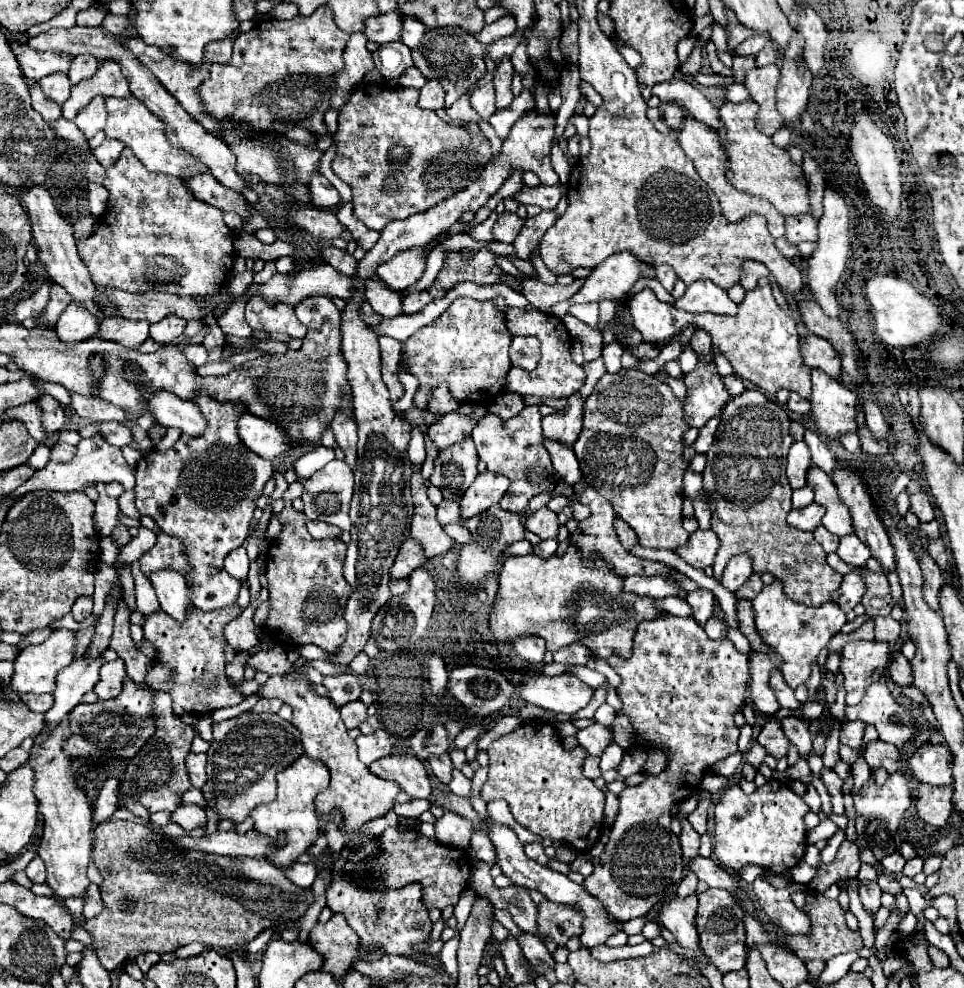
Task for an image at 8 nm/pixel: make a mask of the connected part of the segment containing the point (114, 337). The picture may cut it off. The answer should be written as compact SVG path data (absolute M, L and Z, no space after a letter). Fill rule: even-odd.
M103 319L97 337L121 343L131 349L139 349L139 345L149 339L149 323L129 319Z

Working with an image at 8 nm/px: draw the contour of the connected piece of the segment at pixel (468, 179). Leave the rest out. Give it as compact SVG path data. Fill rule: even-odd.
M361 83L339 109L339 125L333 135L337 151L331 167L353 189L353 215L369 229L381 231L395 219L407 219L413 213L435 207L439 201L471 185L491 159L491 145L483 133L469 135L465 129L441 121L435 111L421 109L417 101L419 91L411 87L387 89Z

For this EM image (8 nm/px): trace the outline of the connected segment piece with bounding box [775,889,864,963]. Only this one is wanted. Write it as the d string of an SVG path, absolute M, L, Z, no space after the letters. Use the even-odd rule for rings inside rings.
M805 891L805 915L811 921L811 931L809 935L791 935L787 931L783 931L781 927L775 927L777 933L777 941L791 951L793 955L797 955L803 963L813 961L813 959L821 959L821 961L829 961L831 957L839 955L839 953L847 953L850 951L860 951L863 947L863 941L859 933L851 931L845 923L845 913L839 907L837 901L827 899L821 893L813 893L813 891Z

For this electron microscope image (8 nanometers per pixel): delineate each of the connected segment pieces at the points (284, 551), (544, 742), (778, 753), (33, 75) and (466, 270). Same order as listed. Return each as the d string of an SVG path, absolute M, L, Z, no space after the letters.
M295 481L283 493L285 507L279 515L283 525L279 535L271 541L267 555L267 581L269 581L269 599L271 611L267 619L269 633L287 647L301 647L305 643L319 645L323 651L331 653L339 643L347 625L343 623L343 607L347 595L351 595L351 585L343 577L343 561L347 545L341 539L313 539L305 529L305 515L295 511L291 501L303 495L303 483Z
M533 719L493 741L487 753L489 779L481 789L483 801L505 799L517 823L537 833L549 833L549 839L571 845L575 851L587 853L597 843L605 795L583 775L587 751L581 745L567 751L551 723Z
M769 719L769 721L763 725L757 741L759 741L759 743L767 749L767 753L773 755L775 759L785 757L787 751L789 751L789 745L791 745L789 739L785 737L783 729L781 729L781 723L775 721L775 719Z
M9 39L9 45L11 45L11 51L15 53L21 69L23 69L23 75L33 83L37 83L39 79L43 79L51 73L69 69L71 59L67 55L57 55L51 51L39 53L33 47L29 47L27 43L21 43L15 39Z
M461 249L447 251L445 263L443 263L437 279L433 281L433 285L427 291L431 293L433 299L441 299L457 283L473 281L477 285L495 285L495 283L501 283L503 275L505 273L497 265L497 255L489 249L473 251L473 255L469 259L461 257Z

